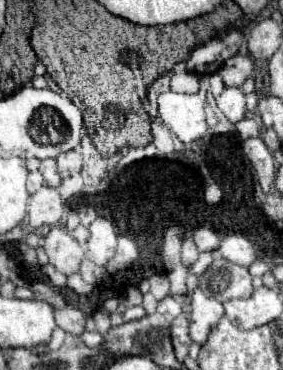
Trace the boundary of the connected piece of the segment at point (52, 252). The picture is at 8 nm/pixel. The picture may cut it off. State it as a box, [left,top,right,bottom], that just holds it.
[44,226,86,276]

